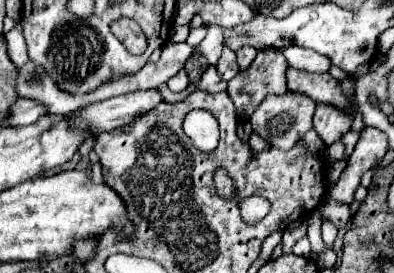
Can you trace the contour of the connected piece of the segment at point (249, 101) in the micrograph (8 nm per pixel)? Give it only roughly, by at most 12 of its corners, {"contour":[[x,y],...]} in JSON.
{"contour":[[258,52],[228,82],[236,116],[248,120],[268,94],[284,94],[286,60]]}

